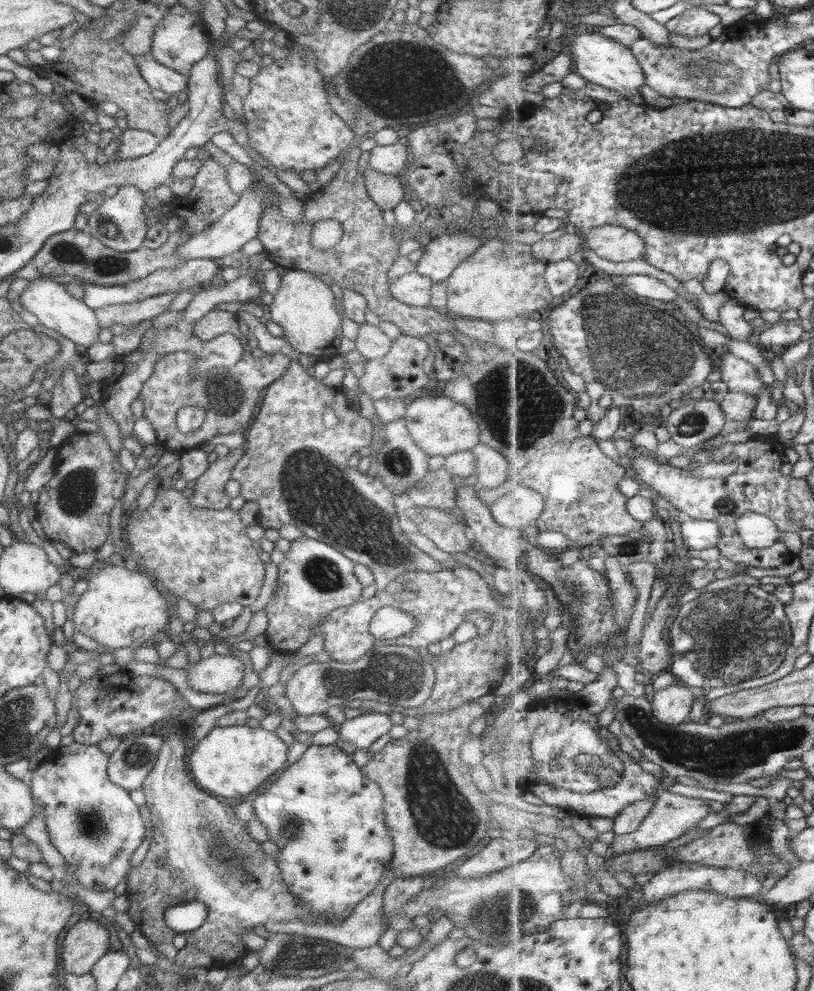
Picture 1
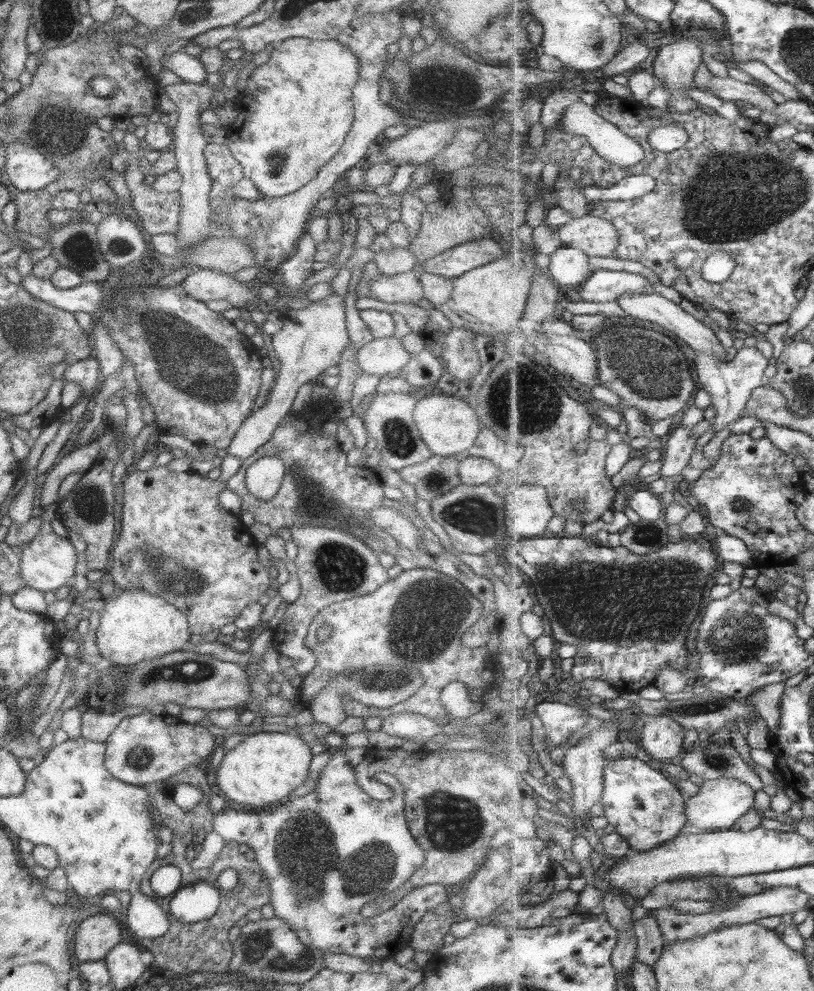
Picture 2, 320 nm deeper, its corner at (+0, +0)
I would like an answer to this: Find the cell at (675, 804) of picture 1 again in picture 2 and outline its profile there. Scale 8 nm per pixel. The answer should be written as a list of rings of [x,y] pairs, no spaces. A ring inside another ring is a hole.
[[[721,777],[715,780],[704,781],[699,793],[686,797],[686,813],[688,823],[701,828],[703,831],[711,829],[731,829],[732,826],[748,812],[754,809],[756,790],[741,779],[735,777]]]

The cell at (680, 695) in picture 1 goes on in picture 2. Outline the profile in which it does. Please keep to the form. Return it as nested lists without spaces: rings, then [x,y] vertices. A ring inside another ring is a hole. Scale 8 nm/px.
[[[669,716],[646,719],[639,745],[651,759],[676,763],[687,753],[683,748],[684,732],[685,728]]]

